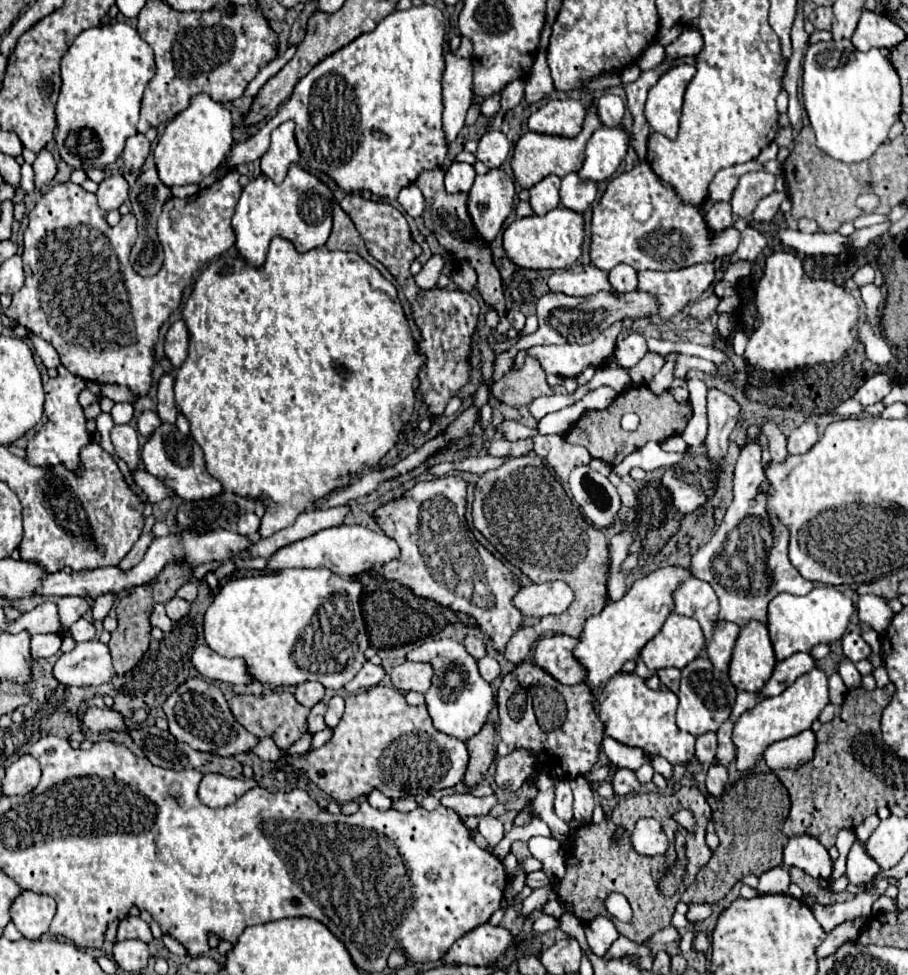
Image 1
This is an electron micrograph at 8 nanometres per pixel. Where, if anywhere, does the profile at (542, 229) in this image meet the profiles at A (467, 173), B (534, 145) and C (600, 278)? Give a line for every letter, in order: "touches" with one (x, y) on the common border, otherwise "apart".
A: apart
B: apart
C: touches (564, 268)

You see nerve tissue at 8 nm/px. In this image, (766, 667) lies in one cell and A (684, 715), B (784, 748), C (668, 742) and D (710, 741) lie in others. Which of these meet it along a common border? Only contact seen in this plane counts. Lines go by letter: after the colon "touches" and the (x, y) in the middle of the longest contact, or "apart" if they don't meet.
A: touches (732, 682)
B: apart
C: apart
D: apart

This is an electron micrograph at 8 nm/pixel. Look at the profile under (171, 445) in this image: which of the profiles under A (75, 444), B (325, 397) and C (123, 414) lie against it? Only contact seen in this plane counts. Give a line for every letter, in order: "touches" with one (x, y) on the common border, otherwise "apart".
A: apart
B: touches (204, 463)
C: apart

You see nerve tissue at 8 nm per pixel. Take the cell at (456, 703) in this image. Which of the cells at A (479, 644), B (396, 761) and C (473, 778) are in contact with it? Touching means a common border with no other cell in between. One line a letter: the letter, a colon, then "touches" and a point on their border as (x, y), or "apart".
A: touches (468, 652)
B: touches (440, 730)
C: touches (476, 732)

